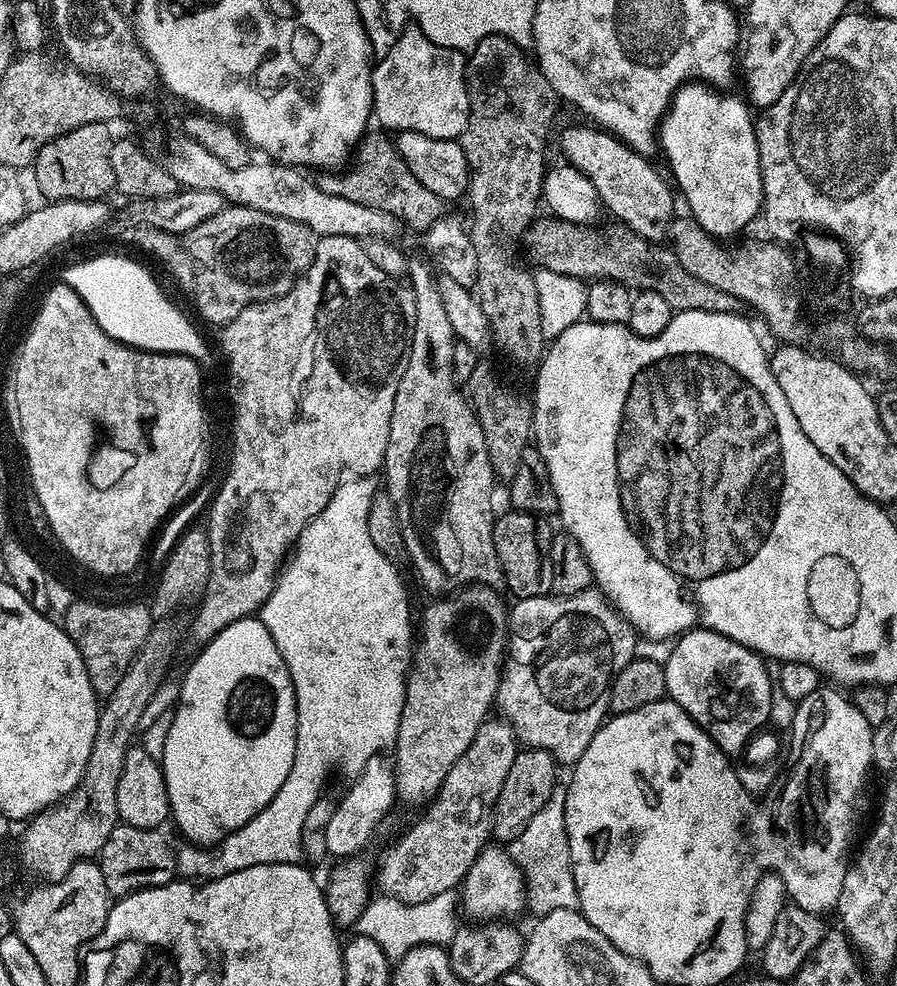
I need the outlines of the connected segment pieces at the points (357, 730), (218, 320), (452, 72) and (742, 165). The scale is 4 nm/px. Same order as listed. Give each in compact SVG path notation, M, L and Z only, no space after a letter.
M358 476L345 479L336 488L336 493L330 498L328 505L312 520L311 527L320 532L306 530L296 542L290 559L283 565L282 571L276 578L276 584L272 587L270 598L261 606L258 619L264 623L266 630L270 630L270 638L278 646L286 666L290 670L290 678L296 695L296 745L294 746L294 766L290 766L290 774L286 774L286 782L282 782L282 790L274 794L274 798L262 811L250 818L246 826L242 826L237 832L232 832L225 840L219 840L208 847L191 842L181 843L181 848L175 849L176 874L188 882L203 882L205 880L217 880L226 874L234 874L238 870L246 870L250 866L262 866L263 864L294 864L302 856L302 822L306 822L306 814L310 814L310 806L314 806L316 800L321 799L324 783L328 775L335 768L341 768L348 778L355 777L370 762L370 758L387 753L395 745L398 738L398 726L402 722L402 706L406 698L406 682L408 681L408 669L414 651L414 616L412 620L412 604L408 601L408 588L400 577L400 572L395 568L393 561L384 556L378 547L370 540L367 529L367 515L370 511L370 502L373 494L378 489L372 476Z
M226 206L214 218L187 233L190 258L196 264L196 308L204 320L223 326L248 304L285 296L312 264L317 237L302 222L262 214L262 210Z
M409 26L404 29L404 33L394 42L394 46L390 46L390 50L383 53L375 61L372 70L372 111L374 120L381 129L391 130L393 133L417 132L418 134L426 134L430 138L438 138L439 140L455 140L468 128L468 111L470 110L470 102L468 101L468 81L466 79L466 56L465 53L447 48L446 46L438 46L434 42L430 42L430 38L424 36L424 31L415 26Z
M689 82L686 84L682 84L680 86L680 89L678 89L678 91L676 91L676 95L672 97L672 103L668 105L668 111L665 112L663 120L661 120L658 125L658 148L659 148L659 151L661 153L664 151L664 156L666 159L668 159L668 168L670 171L672 171L672 176L673 176L673 177L671 176L671 179L674 181L674 184L675 184L674 179L676 179L677 185L675 184L675 187L678 189L678 192L679 192L678 187L680 187L680 192L682 195L684 195L685 202L688 203L689 210L687 210L687 211L690 213L690 216L693 219L695 219L696 222L701 226L702 230L708 232L709 235L711 235L712 237L715 237L715 238L724 238L722 236L738 235L739 232L742 231L743 228L746 227L747 224L750 223L751 220L755 218L755 216L757 219L757 217L759 217L761 215L762 209L764 207L764 183L762 182L762 170L760 169L760 155L758 154L758 142L756 141L756 124L754 123L754 116L753 116L753 120L752 120L751 114L753 115L753 113L750 111L749 105L747 103L745 103L745 101L743 99L741 99L742 101L740 101L738 97L727 96L728 94L729 93L727 91L717 90L715 87L709 86L703 82Z

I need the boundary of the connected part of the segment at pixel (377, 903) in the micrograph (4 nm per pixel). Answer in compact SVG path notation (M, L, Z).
M455 889L443 891L426 902L412 904L383 895L369 901L358 923L352 928L357 935L373 939L388 958L396 962L419 945L449 946L460 927L460 922L456 920L459 910L459 895Z

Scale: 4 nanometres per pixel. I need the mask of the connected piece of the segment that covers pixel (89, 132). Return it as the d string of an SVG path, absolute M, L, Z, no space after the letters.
M91 124L78 126L78 130L70 130L42 146L36 155L34 169L36 168L36 188L44 195L45 201L53 200L104 200L107 192L115 189L114 166L110 166L110 150L114 139L113 129L106 124Z

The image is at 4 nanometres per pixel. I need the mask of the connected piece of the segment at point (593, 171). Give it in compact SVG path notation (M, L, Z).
M594 126L588 128L568 128L560 136L560 144L564 150L563 159L572 167L577 168L582 174L586 174L586 178L590 178L590 182L594 182L594 190L598 190L598 196L605 209L608 208L617 216L619 223L627 228L629 232L638 234L642 238L653 242L663 241L666 233L669 231L670 225L674 220L672 214L672 192L669 181L656 173L656 168L651 163L649 157L642 156L638 152L632 151L623 140L613 136L606 130L599 130Z

